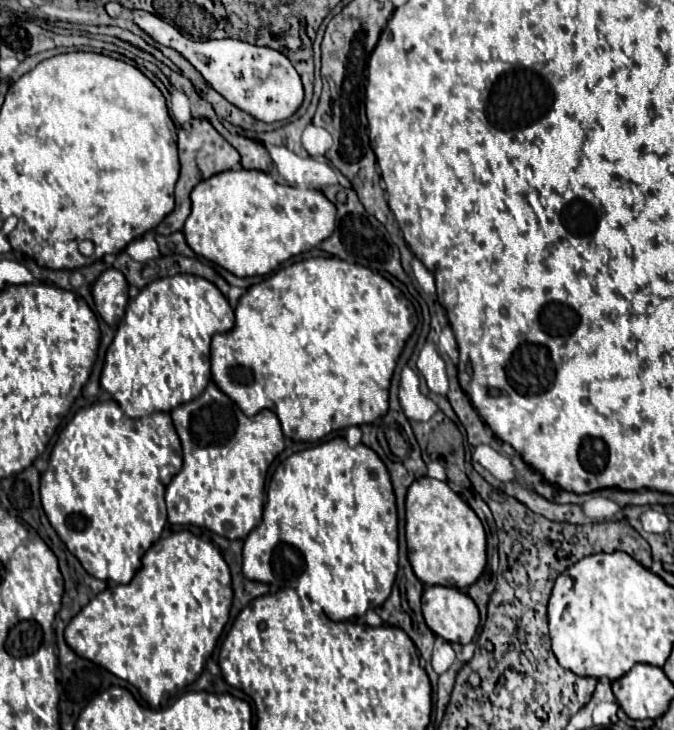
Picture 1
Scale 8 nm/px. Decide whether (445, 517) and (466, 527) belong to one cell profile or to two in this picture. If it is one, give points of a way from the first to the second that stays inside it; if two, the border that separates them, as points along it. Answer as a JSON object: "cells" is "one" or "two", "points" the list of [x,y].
{"cells":"one","points":[[456,519]]}

